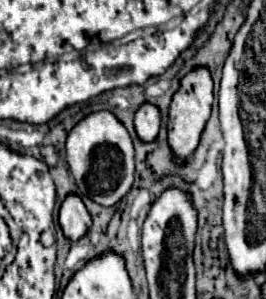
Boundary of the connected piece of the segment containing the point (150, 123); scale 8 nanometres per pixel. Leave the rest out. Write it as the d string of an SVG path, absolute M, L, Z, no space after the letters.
M144 102L134 114L134 126L136 126L140 140L152 142L158 136L158 130L160 130L160 110L158 110L158 106Z

